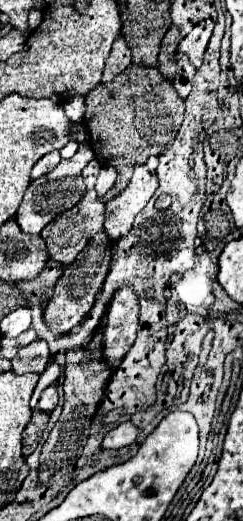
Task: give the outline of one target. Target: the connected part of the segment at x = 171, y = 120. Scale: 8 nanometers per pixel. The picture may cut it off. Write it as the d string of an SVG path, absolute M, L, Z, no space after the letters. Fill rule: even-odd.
M130 64L122 74L118 74L108 84L98 84L86 94L86 114L84 128L88 130L88 144L102 166L112 166L118 172L116 184L100 198L100 202L112 200L120 194L136 164L146 164L150 156L164 154L182 124L184 100L176 94L170 80L166 80L158 68L146 68L140 64Z

